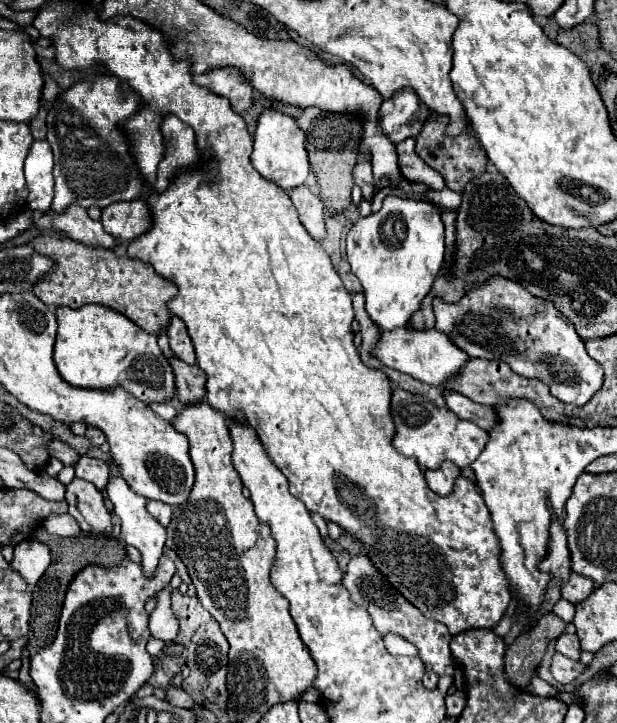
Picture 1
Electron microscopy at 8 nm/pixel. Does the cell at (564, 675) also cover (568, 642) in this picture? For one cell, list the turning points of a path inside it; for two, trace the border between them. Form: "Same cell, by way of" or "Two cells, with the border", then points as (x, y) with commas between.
Two cells, with the border (557, 651), (560, 652), (560, 654), (567, 656), (569, 659), (580, 661)

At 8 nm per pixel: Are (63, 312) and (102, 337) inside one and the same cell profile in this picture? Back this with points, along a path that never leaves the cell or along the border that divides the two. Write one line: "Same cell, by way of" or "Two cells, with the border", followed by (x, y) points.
Same cell, by way of (78, 343)

